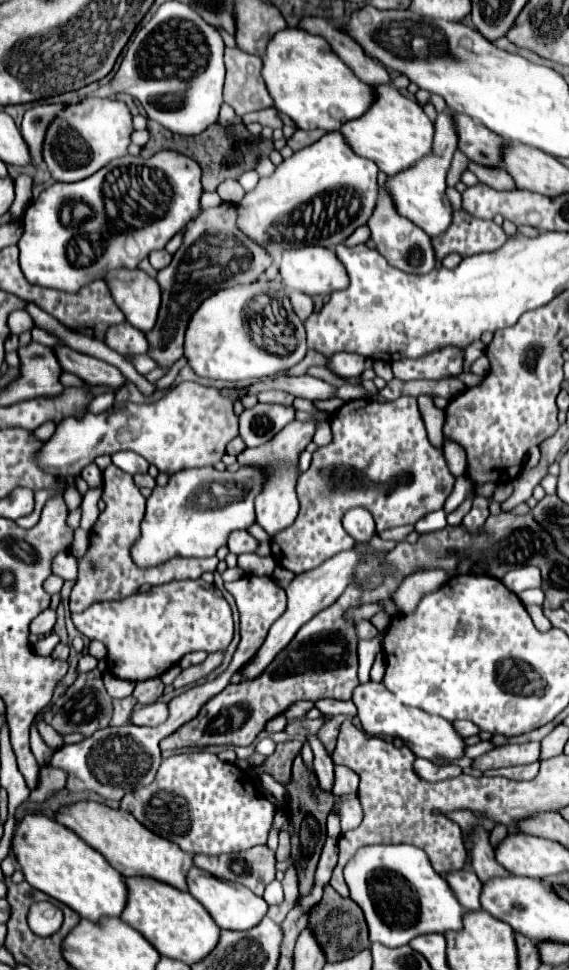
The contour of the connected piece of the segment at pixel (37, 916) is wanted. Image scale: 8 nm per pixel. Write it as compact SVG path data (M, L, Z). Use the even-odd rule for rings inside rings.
M41 901L34 904L30 915L30 928L37 936L51 936L63 924L63 912L52 902Z

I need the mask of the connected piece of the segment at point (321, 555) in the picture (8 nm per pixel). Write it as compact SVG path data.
M401 396L393 402L371 402L371 400L345 402L331 416L331 432L333 440L327 446L321 446L313 452L313 462L309 470L303 472L297 480L297 498L301 504L297 520L289 528L281 530L271 544L273 558L277 560L277 564L295 574L317 568L331 556L343 550L351 550L353 540L341 526L341 518L347 508L353 506L369 508L377 524L377 532L383 532L395 526L415 524L427 512L443 508L455 484L455 476L447 466L443 450L435 448L427 438L425 424L417 408L417 398L413 396Z

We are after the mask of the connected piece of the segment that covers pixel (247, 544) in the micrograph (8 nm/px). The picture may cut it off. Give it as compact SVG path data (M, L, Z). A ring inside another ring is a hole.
M235 530L229 534L229 550L233 554L243 554L243 552L255 552L257 548L257 540L253 536L249 536L247 530Z

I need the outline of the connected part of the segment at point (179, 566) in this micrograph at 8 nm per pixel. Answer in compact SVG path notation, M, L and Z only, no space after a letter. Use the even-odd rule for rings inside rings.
M117 466L103 470L103 500L107 508L99 514L91 528L91 544L85 558L79 562L79 580L71 592L71 612L83 612L95 602L123 600L139 592L143 584L167 584L173 580L201 578L203 572L215 572L219 558L171 558L155 568L139 568L131 558L131 546L139 540L139 524L145 514L145 498L133 482L133 476L121 472Z

